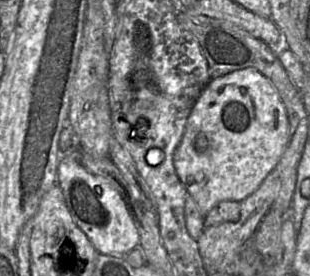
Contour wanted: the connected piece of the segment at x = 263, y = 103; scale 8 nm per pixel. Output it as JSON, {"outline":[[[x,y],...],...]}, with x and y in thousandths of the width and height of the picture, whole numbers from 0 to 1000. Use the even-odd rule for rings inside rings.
{"outline":[[[823,246],[684,283],[626,373],[565,540],[565,620],[658,783],[723,725],[781,728],[890,609],[929,514],[923,391],[890,315]]]}

